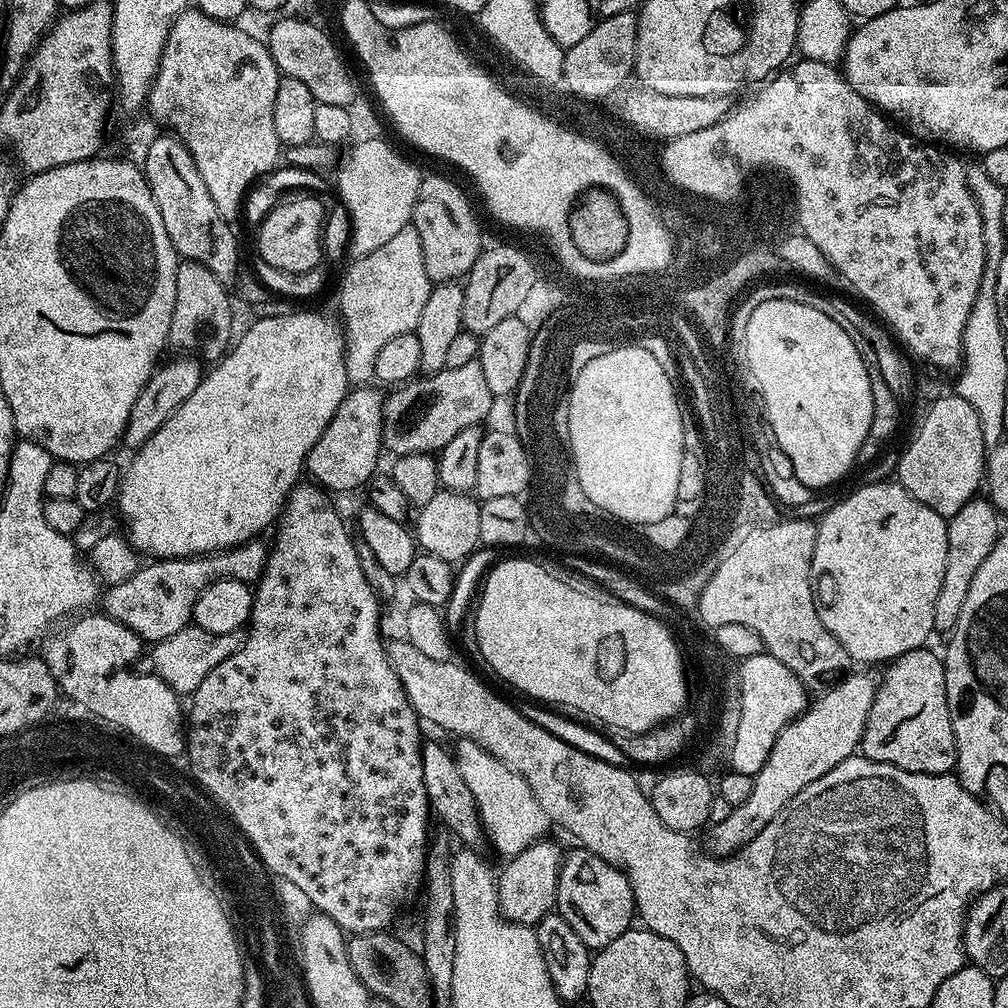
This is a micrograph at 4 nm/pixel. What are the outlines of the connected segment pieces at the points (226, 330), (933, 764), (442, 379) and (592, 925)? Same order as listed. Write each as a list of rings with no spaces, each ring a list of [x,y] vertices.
[[[181,259],[176,271],[174,314],[170,318],[171,347],[195,354],[204,362],[219,361],[229,351],[233,339],[232,304],[228,301],[228,292],[226,285],[213,272],[206,270],[206,266],[193,260]]]
[[[930,649],[910,650],[883,669],[859,747],[867,760],[918,774],[948,774],[955,769],[956,739],[946,702],[944,661]]]
[[[479,359],[466,362],[466,366],[443,368],[440,372],[427,378],[416,378],[403,386],[387,393],[384,402],[384,421],[382,422],[383,447],[392,451],[393,457],[410,454],[439,453],[446,442],[451,442],[462,430],[483,425],[484,419],[492,412],[494,397],[490,386],[486,386],[486,378],[482,375]]]
[[[582,847],[573,849],[569,856],[567,853],[563,857],[560,866],[555,911],[570,922],[574,934],[578,934],[590,950],[599,950],[633,927],[637,915],[636,898],[628,877],[617,865],[598,858]]]

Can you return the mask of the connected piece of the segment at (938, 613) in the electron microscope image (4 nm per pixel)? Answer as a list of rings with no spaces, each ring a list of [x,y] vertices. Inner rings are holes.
[[[974,498],[966,502],[958,514],[947,517],[946,574],[942,574],[942,586],[938,589],[938,598],[934,598],[934,629],[951,630],[958,622],[958,614],[962,614],[962,605],[966,602],[966,593],[970,591],[970,582],[974,582],[978,566],[986,562],[986,554],[990,554],[998,542],[1002,531],[1000,520],[1001,513],[987,498]]]

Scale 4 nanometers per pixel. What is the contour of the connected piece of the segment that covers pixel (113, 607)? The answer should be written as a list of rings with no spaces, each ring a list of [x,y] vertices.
[[[260,538],[247,540],[237,548],[223,548],[220,552],[207,552],[205,556],[153,559],[126,578],[126,582],[113,584],[103,593],[103,611],[110,618],[122,622],[122,626],[134,630],[141,641],[155,642],[170,638],[170,634],[178,634],[178,630],[193,623],[192,611],[198,598],[214,582],[240,580],[251,585],[259,580],[270,551],[269,545],[264,545],[262,541]]]

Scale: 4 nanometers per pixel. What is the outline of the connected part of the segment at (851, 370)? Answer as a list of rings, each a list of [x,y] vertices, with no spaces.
[[[771,298],[768,301],[760,302],[756,307],[752,320],[749,321],[748,328],[744,331],[742,337],[742,345],[746,348],[747,360],[752,360],[752,373],[758,381],[764,392],[764,397],[768,400],[770,420],[776,424],[775,437],[776,444],[786,454],[786,458],[790,458],[794,474],[799,478],[806,487],[813,490],[819,488],[828,488],[831,484],[836,484],[848,471],[852,468],[852,463],[857,463],[860,455],[860,447],[866,438],[866,434],[870,430],[870,422],[872,421],[872,395],[870,394],[870,378],[866,378],[866,366],[860,358],[860,348],[854,346],[848,340],[844,340],[844,336],[840,332],[836,332],[836,328],[832,324],[828,324],[827,315],[822,314],[814,306],[802,305],[799,302],[782,301],[779,298]]]

